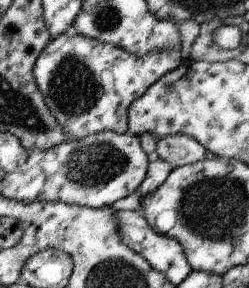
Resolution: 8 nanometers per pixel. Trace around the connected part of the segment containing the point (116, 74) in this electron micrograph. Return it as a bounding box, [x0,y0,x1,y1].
[35,32,186,140]

